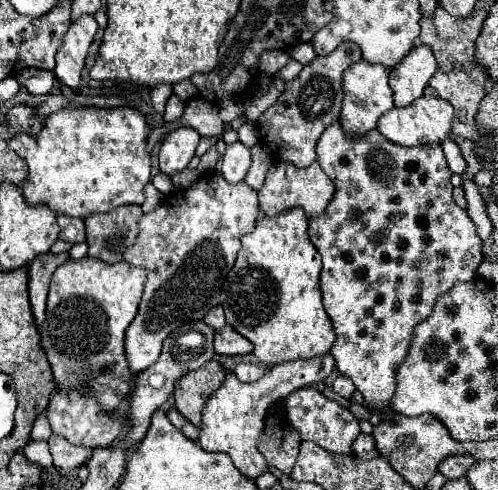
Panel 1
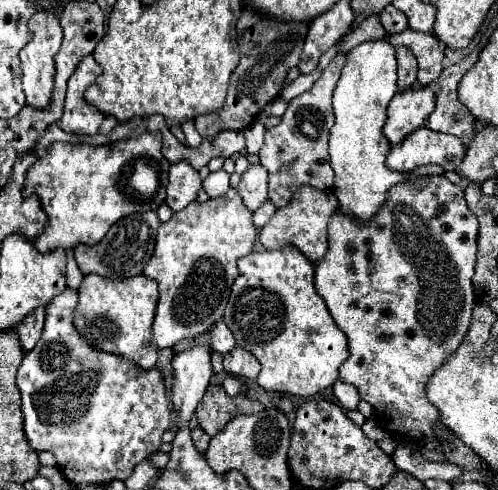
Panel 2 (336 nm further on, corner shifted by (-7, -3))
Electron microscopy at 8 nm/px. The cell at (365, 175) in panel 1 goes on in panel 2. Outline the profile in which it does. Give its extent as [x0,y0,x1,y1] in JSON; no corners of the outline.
[314,174,478,440]

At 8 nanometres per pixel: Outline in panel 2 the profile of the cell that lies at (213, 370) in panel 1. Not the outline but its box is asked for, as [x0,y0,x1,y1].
[196,384,264,436]

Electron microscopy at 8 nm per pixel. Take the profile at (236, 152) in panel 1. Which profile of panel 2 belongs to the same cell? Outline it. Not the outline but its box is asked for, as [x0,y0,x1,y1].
[238,164,268,210]

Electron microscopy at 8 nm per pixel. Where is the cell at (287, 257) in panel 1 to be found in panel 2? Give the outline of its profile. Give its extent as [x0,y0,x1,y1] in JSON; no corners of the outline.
[224,246,348,398]

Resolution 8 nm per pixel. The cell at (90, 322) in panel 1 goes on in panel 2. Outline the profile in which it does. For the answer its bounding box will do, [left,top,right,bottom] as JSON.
[74,276,158,370]

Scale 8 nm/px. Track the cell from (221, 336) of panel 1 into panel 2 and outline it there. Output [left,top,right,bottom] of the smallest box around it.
[224,346,260,378]

